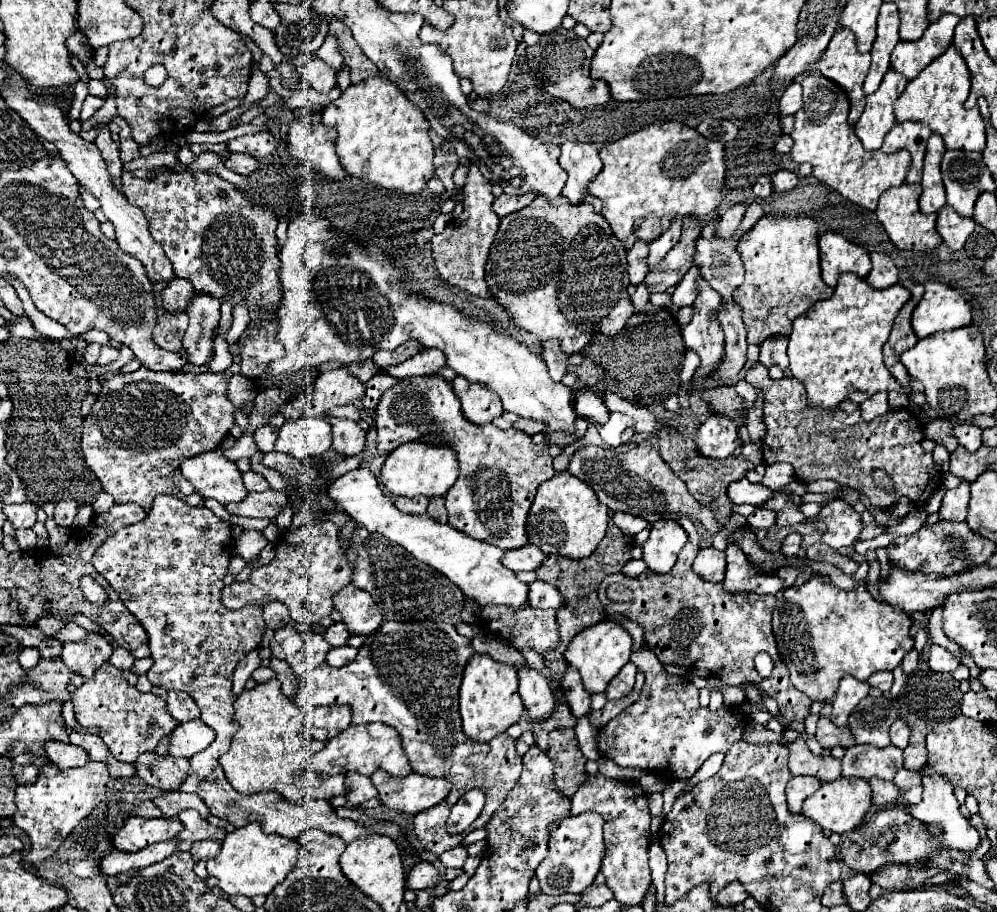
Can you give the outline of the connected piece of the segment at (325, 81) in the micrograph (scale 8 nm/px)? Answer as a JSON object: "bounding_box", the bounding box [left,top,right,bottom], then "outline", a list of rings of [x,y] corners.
{"bounding_box":[294,55,336,93],"outline":[[[298,55],[294,59],[294,67],[298,69],[298,73],[312,83],[312,87],[318,93],[328,93],[330,89],[334,89],[336,83],[336,69],[326,65],[320,57],[316,55]]]}

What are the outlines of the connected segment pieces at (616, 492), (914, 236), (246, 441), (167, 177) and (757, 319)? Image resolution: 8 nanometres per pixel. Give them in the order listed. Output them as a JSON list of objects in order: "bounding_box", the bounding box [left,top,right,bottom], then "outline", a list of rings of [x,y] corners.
[{"bounding_box":[568,445,724,535],"outline":[[[638,445],[630,449],[628,453],[616,453],[616,451],[606,451],[602,447],[582,447],[578,449],[568,465],[568,473],[578,477],[580,481],[588,483],[598,501],[606,505],[612,511],[624,511],[624,513],[634,513],[640,515],[642,519],[656,523],[664,513],[668,515],[690,515],[698,519],[704,529],[712,535],[720,533],[724,525],[720,525],[714,517],[714,513],[706,507],[702,507],[686,489],[684,481],[674,475],[670,465],[660,457],[658,449],[654,445]]]},{"bounding_box":[876,185,942,251],"outline":[[[900,185],[888,189],[878,203],[876,217],[884,225],[888,237],[892,243],[896,243],[898,249],[904,251],[926,251],[926,249],[936,249],[942,243],[942,237],[936,231],[936,215],[924,217],[924,213],[918,209],[918,199],[920,199],[922,187],[920,185]]]},{"bounding_box":[224,429,256,461],"outline":[[[248,429],[242,433],[242,437],[236,441],[236,445],[228,451],[224,451],[224,457],[230,461],[236,461],[240,457],[252,457],[256,453],[256,445],[254,445],[254,433],[250,433]]]},{"bounding_box":[122,169,284,381],"outline":[[[160,169],[160,175],[158,175],[154,181],[136,179],[134,175],[130,175],[130,171],[124,171],[124,173],[122,173],[122,185],[124,185],[124,195],[126,195],[126,199],[128,199],[132,205],[136,205],[138,209],[142,209],[142,213],[144,213],[144,217],[146,217],[146,221],[148,221],[148,229],[150,229],[154,241],[164,247],[166,257],[172,261],[172,267],[174,267],[174,275],[176,275],[176,277],[184,277],[184,279],[192,281],[192,285],[194,285],[194,289],[196,289],[198,293],[212,293],[212,297],[218,297],[220,301],[230,301],[232,305],[246,303],[248,309],[254,309],[254,311],[258,313],[258,319],[250,319],[250,323],[248,323],[248,333],[242,333],[242,337],[240,337],[240,375],[242,375],[242,377],[248,377],[248,379],[252,379],[252,381],[256,381],[256,379],[260,381],[260,379],[264,377],[264,373],[268,373],[270,361],[280,359],[280,357],[284,355],[284,347],[276,341],[276,329],[278,329],[278,325],[276,325],[276,311],[278,311],[278,307],[282,305],[282,285],[280,285],[280,277],[278,277],[280,259],[278,259],[278,251],[276,251],[278,239],[276,239],[276,235],[274,235],[276,223],[278,223],[276,215],[274,215],[272,211],[268,211],[268,209],[262,209],[262,207],[252,205],[234,185],[230,185],[228,181],[224,181],[224,179],[220,179],[218,175],[208,173],[208,171],[168,173],[166,169]]]},{"bounding_box":[734,217,834,345],"outline":[[[762,217],[742,235],[738,253],[742,255],[746,277],[734,291],[734,301],[742,305],[748,343],[762,345],[772,335],[790,335],[796,317],[834,293],[820,277],[818,223],[810,217]]]}]

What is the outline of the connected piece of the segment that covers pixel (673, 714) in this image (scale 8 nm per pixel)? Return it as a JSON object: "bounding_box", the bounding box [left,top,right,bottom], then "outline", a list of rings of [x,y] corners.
{"bounding_box":[598,647,748,779],"outline":[[[648,647],[632,651],[630,661],[636,663],[636,667],[646,675],[646,683],[642,687],[640,699],[630,707],[626,707],[620,715],[616,715],[608,725],[600,729],[598,747],[606,759],[614,761],[620,767],[640,767],[666,779],[690,779],[712,753],[726,755],[734,743],[742,741],[748,719],[738,719],[734,707],[722,705],[718,711],[704,709],[698,701],[700,691],[692,683],[686,683],[682,677],[668,675],[658,657]]]}

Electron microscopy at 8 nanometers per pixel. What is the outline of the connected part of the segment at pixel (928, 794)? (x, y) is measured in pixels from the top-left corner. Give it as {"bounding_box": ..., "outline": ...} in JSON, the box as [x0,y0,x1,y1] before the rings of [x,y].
{"bounding_box":[908,763,980,853],"outline":[[[928,763],[920,769],[922,773],[922,779],[924,779],[924,793],[922,793],[922,801],[918,805],[908,805],[908,811],[920,819],[922,823],[928,823],[928,825],[936,825],[944,831],[944,843],[952,849],[960,849],[960,851],[966,851],[966,853],[972,853],[978,845],[980,845],[980,837],[978,837],[978,831],[968,823],[968,819],[962,817],[960,813],[960,807],[958,807],[958,801],[954,797],[954,787],[950,785],[950,781],[936,769],[936,767],[930,767]]]}

